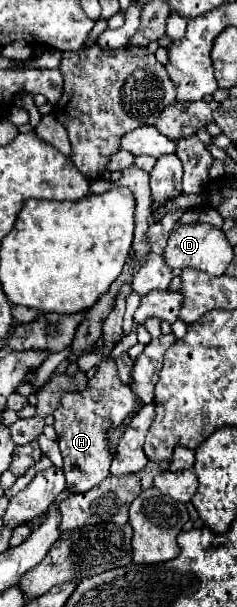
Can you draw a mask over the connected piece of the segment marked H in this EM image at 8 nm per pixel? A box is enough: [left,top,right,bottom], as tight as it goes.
[53,282,143,494]

